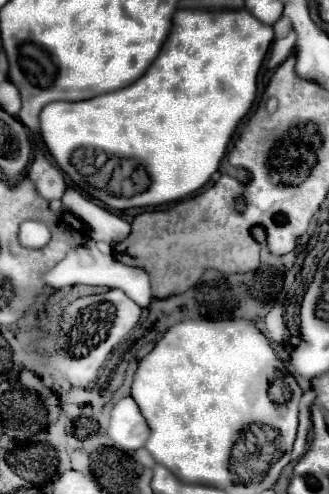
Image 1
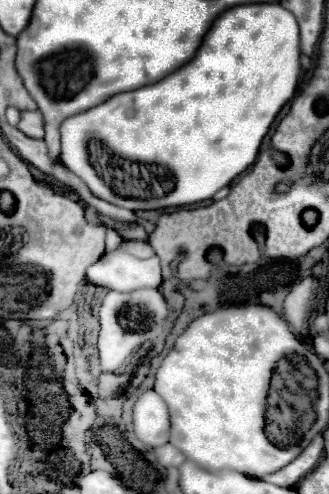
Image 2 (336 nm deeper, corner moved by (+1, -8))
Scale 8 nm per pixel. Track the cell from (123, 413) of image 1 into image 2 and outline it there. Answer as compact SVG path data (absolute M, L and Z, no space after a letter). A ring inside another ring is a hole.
M146 390L134 404L132 430L150 448L164 446L170 438L170 420L164 400L154 390Z

